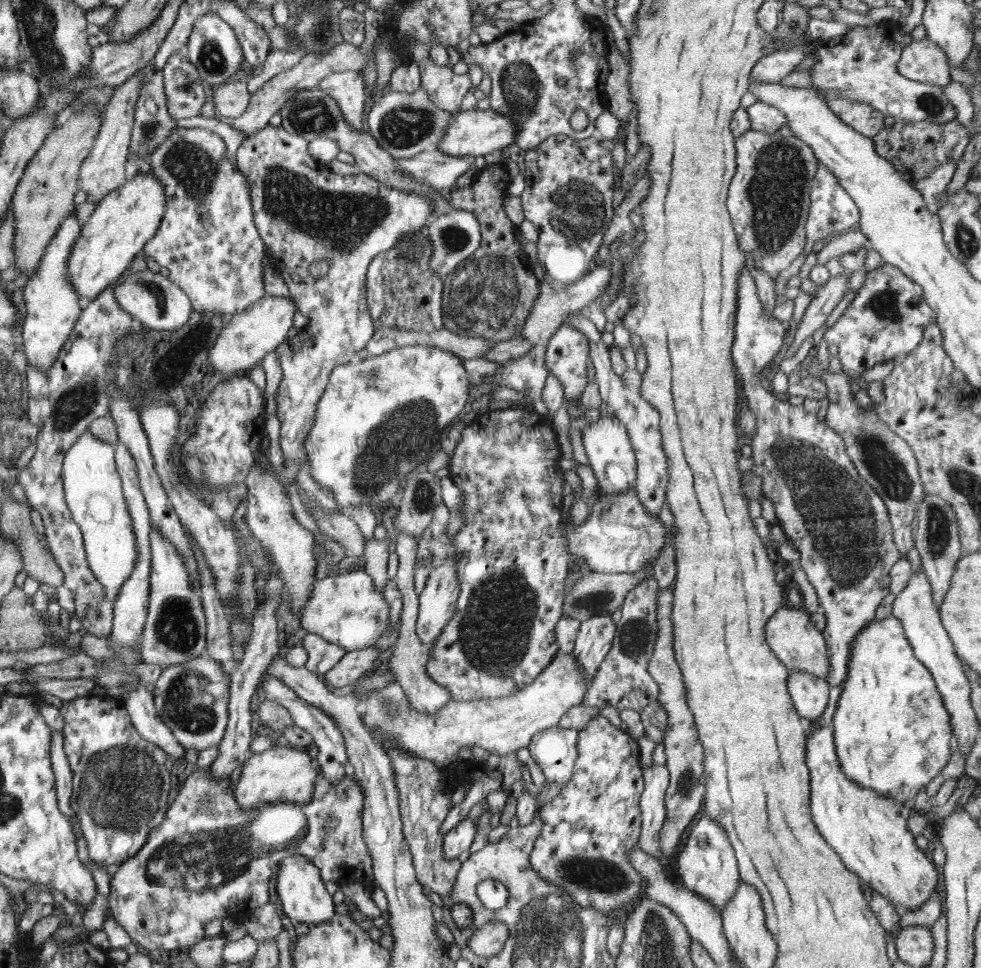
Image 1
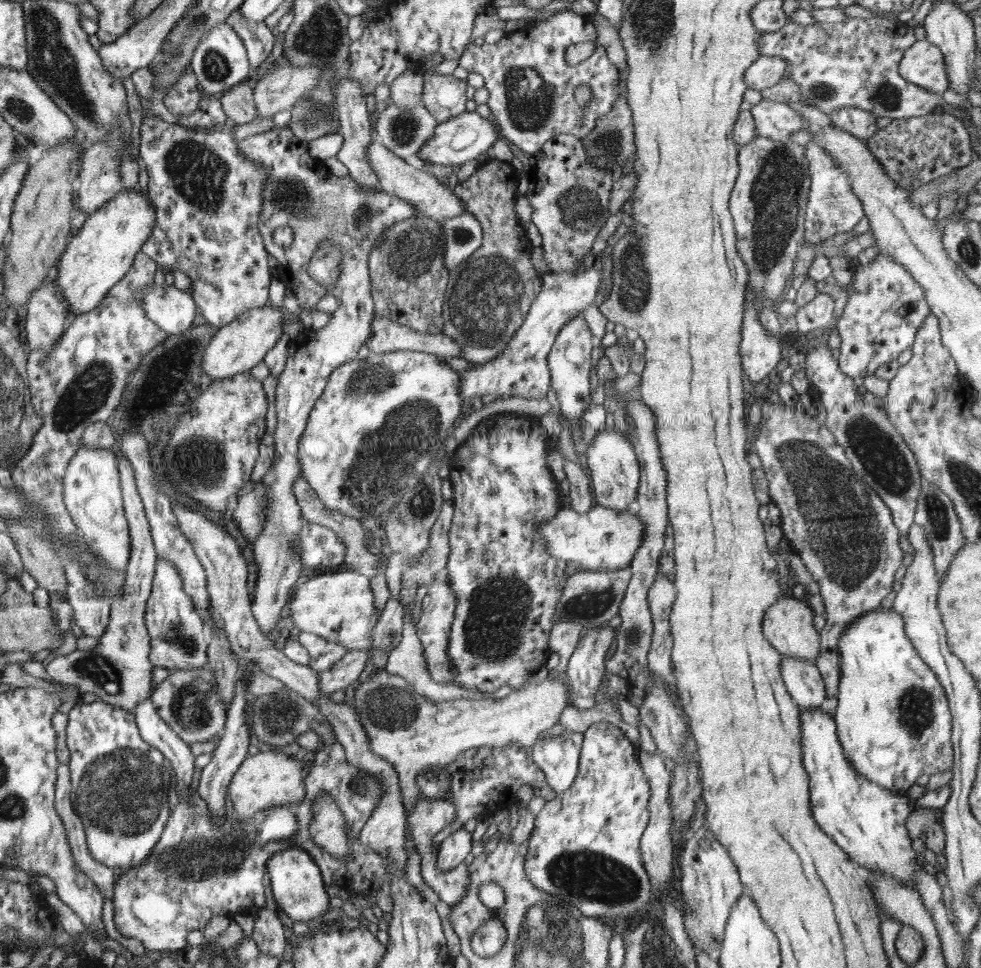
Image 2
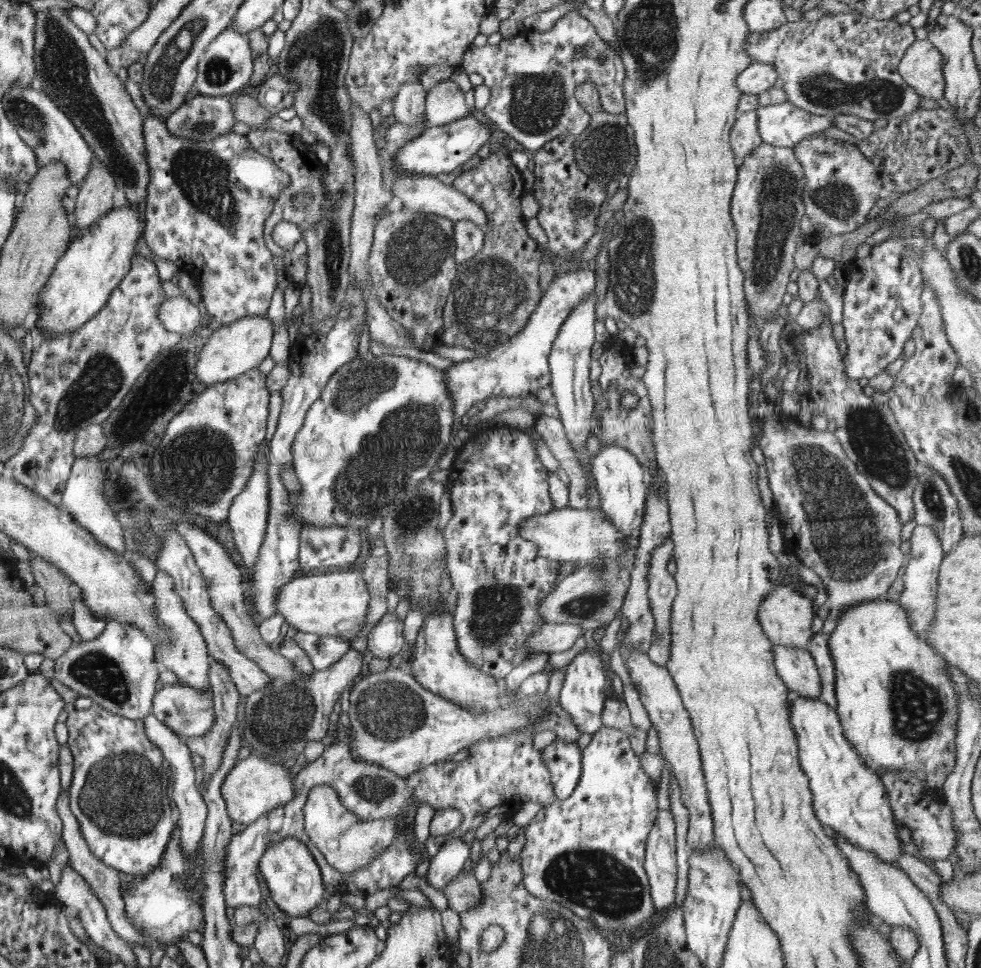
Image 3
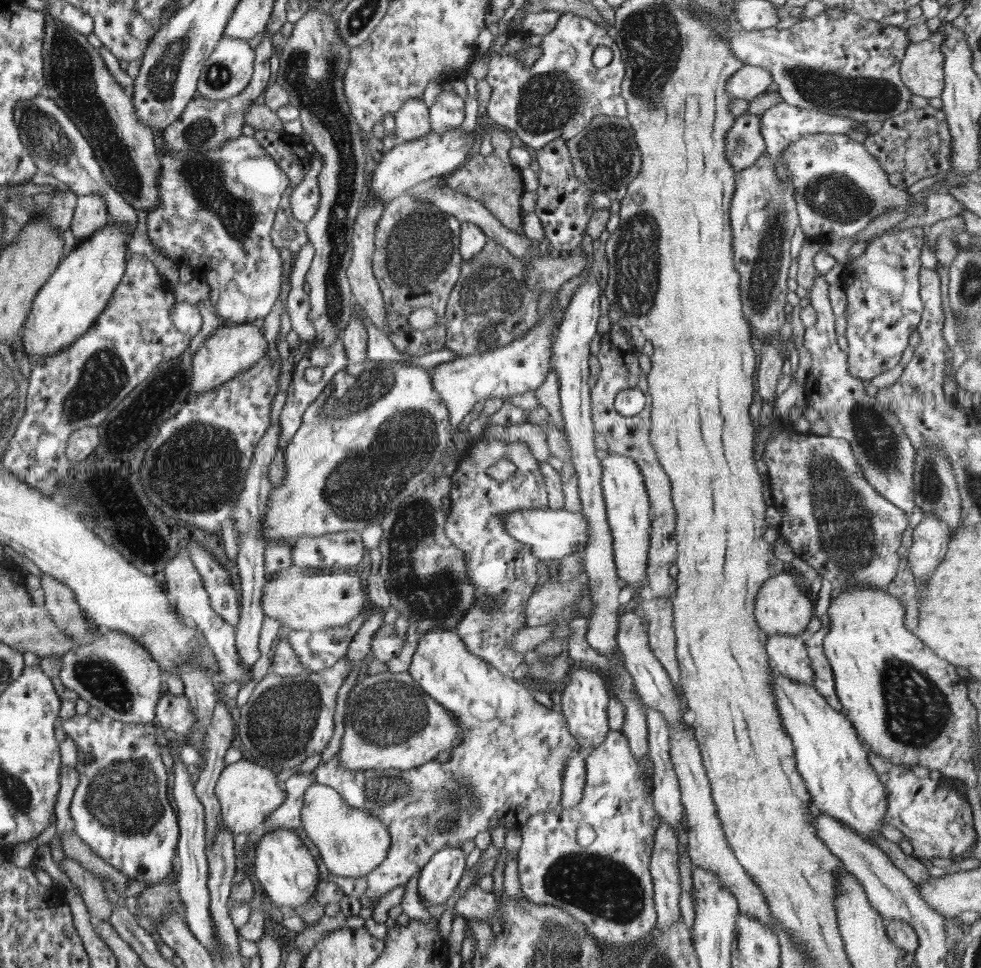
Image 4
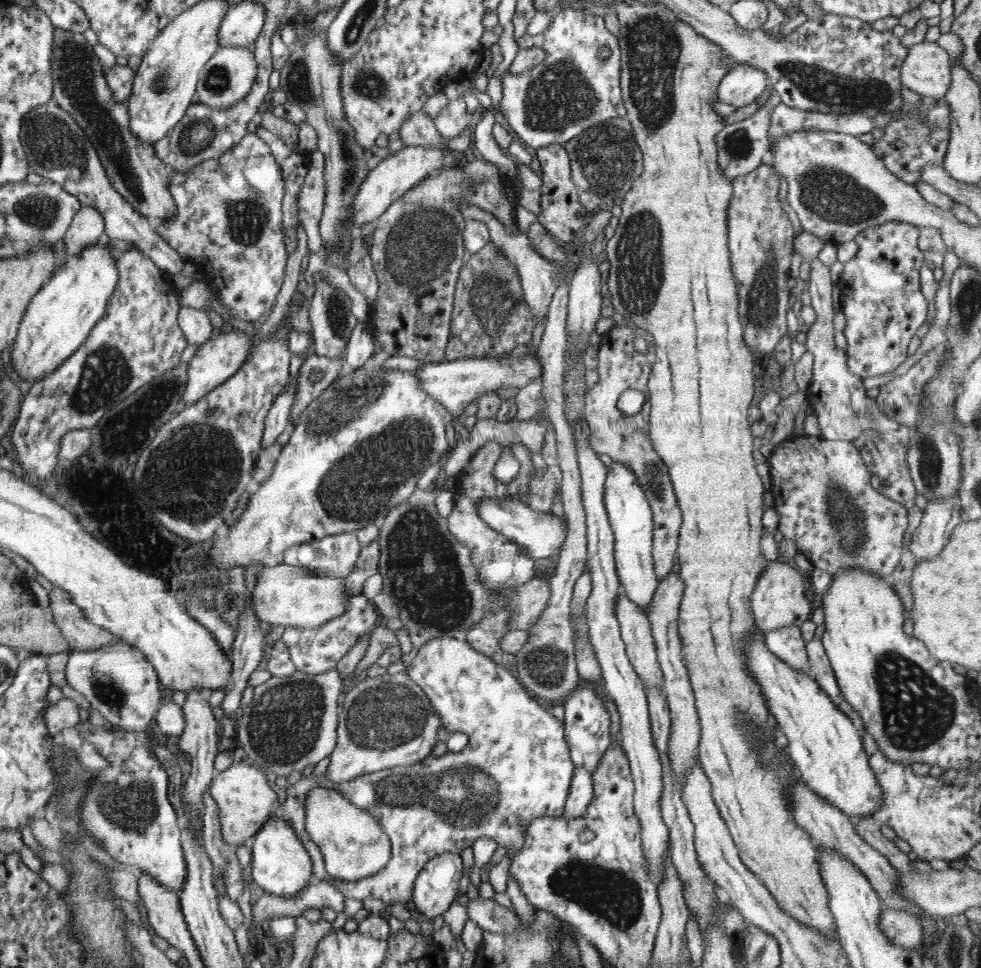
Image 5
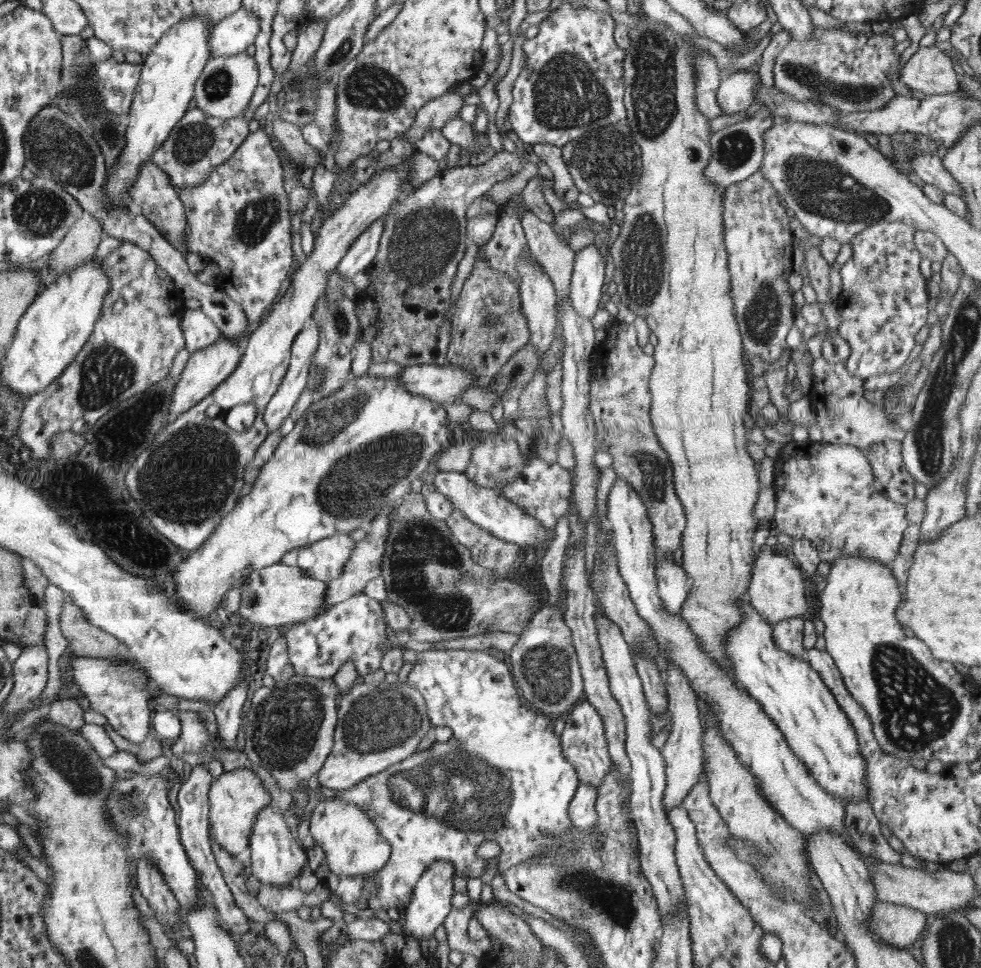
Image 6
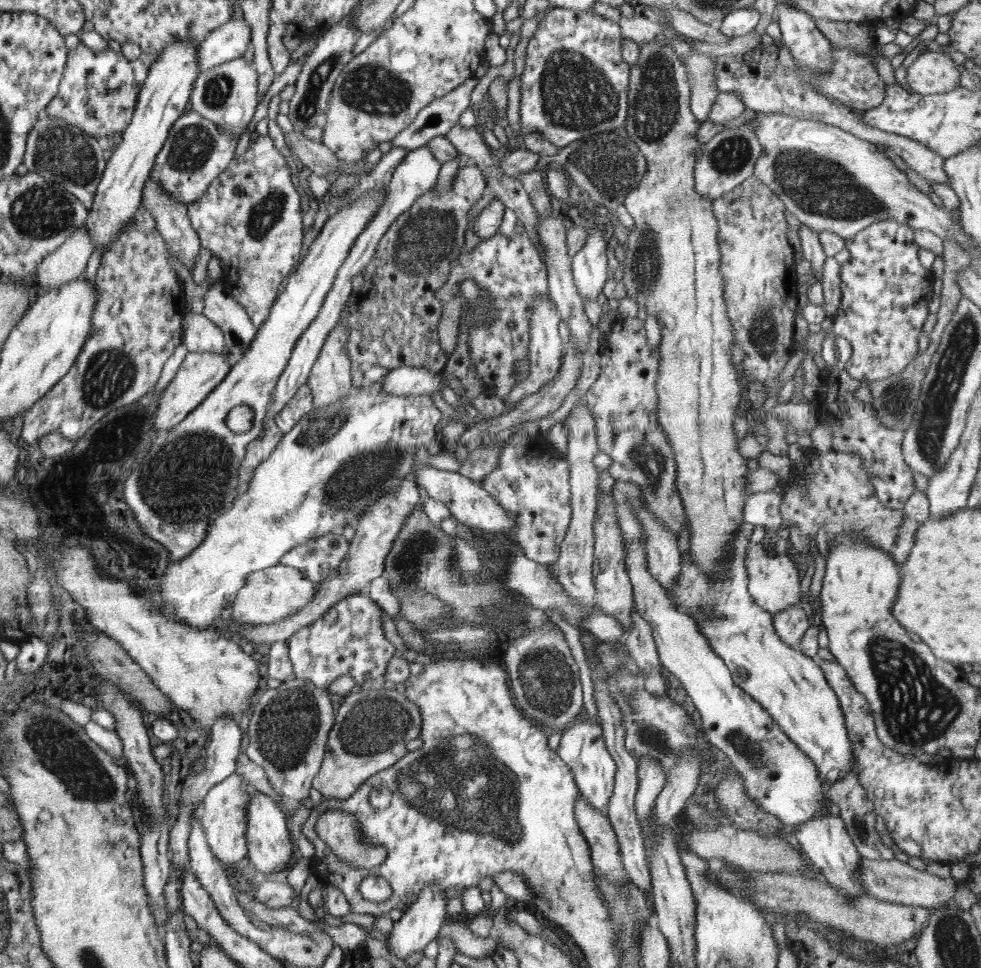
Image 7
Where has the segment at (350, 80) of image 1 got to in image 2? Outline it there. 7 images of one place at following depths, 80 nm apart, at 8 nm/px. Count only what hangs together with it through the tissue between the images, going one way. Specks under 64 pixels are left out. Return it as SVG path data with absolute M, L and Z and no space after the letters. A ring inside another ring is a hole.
M340 82L336 83L333 88L333 95L335 98L335 108L339 114L340 122L340 135L343 137L342 142L339 144L339 149L335 151L338 160L344 164L349 170L349 175L365 189L382 189L376 174L369 165L367 159L367 146L372 141L370 136L370 116L368 109L366 109L366 99L359 82Z

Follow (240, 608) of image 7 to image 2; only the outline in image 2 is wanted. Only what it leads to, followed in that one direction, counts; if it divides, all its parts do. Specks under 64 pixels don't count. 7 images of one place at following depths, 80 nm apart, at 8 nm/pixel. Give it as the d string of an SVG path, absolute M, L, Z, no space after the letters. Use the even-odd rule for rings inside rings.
M349 569L320 574L300 584L290 603L290 612L300 631L318 635L325 642L339 643L348 651L371 649L373 630L379 619L370 579Z

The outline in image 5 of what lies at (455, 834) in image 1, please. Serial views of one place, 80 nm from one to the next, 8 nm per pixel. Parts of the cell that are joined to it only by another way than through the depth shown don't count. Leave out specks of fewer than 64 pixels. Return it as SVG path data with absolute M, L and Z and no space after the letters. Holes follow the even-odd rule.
M445 852L430 860L413 886L412 899L419 913L432 923L454 902L462 877L463 861L458 853Z

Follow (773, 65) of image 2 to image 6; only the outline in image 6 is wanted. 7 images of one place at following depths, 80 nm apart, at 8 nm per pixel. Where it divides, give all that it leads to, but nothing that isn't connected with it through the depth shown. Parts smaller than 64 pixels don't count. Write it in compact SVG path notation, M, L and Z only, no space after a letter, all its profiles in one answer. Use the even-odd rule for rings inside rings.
M736 71L721 79L716 98L723 110L723 115L747 109L755 101L760 75L754 71Z

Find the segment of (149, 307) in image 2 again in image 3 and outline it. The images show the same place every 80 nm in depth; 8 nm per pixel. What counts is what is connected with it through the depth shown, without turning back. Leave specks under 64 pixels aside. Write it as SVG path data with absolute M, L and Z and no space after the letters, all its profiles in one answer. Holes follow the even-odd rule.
M168 295L161 303L161 320L169 332L188 336L200 330L202 309L187 297Z

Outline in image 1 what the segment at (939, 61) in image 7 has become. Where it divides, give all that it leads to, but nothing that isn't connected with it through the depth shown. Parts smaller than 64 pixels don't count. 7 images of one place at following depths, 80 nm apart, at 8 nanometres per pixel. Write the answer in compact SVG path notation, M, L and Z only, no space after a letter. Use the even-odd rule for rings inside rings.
M930 39L912 41L906 46L897 69L908 80L944 88L951 80L949 59Z

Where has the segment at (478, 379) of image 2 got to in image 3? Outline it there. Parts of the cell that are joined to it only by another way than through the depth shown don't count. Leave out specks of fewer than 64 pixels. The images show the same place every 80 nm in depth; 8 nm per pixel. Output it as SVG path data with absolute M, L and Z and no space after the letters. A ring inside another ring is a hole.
M579 268L576 272L558 274L550 282L546 294L539 300L538 306L526 328L512 339L508 339L496 349L476 358L454 363L444 369L448 396L452 397L455 418L462 417L474 404L483 403L492 397L527 397L537 396L542 389L551 384L549 354L560 327L572 313L576 304L592 295L596 289L594 271Z

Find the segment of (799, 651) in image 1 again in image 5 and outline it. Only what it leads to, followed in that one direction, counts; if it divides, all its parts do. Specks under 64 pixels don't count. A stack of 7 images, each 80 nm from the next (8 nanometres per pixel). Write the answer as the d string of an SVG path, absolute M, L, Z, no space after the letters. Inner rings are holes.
M781 558L769 560L763 572L758 577L754 592L750 595L752 614L755 616L755 624L763 630L770 632L783 626L796 624L801 626L813 614L810 601L804 593L805 573L799 568L792 567Z

